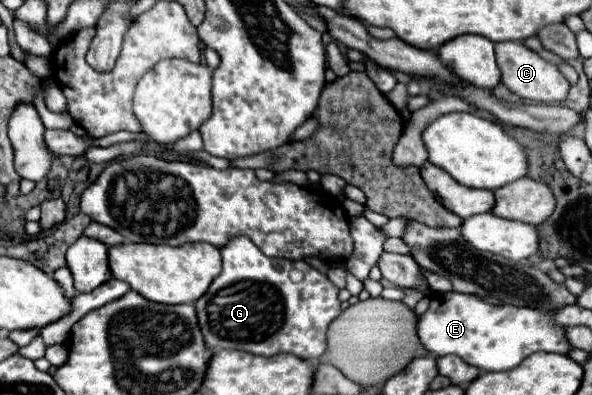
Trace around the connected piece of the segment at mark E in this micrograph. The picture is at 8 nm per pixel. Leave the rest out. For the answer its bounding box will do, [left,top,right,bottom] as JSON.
[419,294,571,372]

